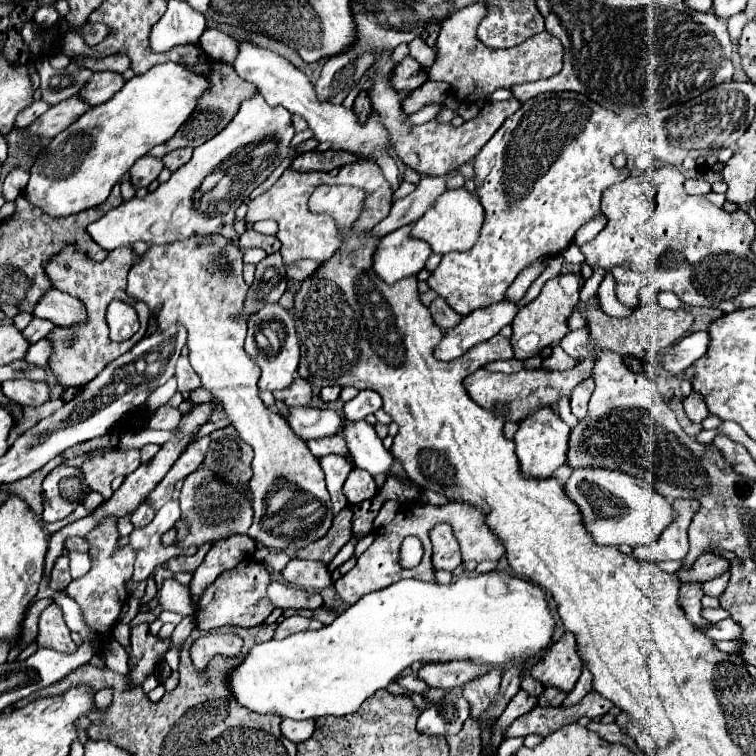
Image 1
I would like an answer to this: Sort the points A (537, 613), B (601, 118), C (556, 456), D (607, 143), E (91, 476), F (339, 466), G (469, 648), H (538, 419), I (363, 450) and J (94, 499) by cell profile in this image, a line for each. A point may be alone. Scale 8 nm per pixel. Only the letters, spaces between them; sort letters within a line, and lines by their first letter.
A G
B D
C H
E
F
I
J

